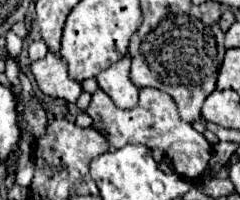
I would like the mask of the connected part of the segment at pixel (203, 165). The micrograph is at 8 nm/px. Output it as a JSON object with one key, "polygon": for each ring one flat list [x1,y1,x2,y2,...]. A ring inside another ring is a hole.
{"polygon":[[141,88,139,104,131,110,117,108,103,90,97,90,93,94,91,106,85,112,107,132,111,148,123,148,125,144,145,144,147,148,159,148,173,162,175,172,187,180,199,180,209,168,213,150,211,144,203,134,199,134,189,122,179,116,175,100,157,88]]}

